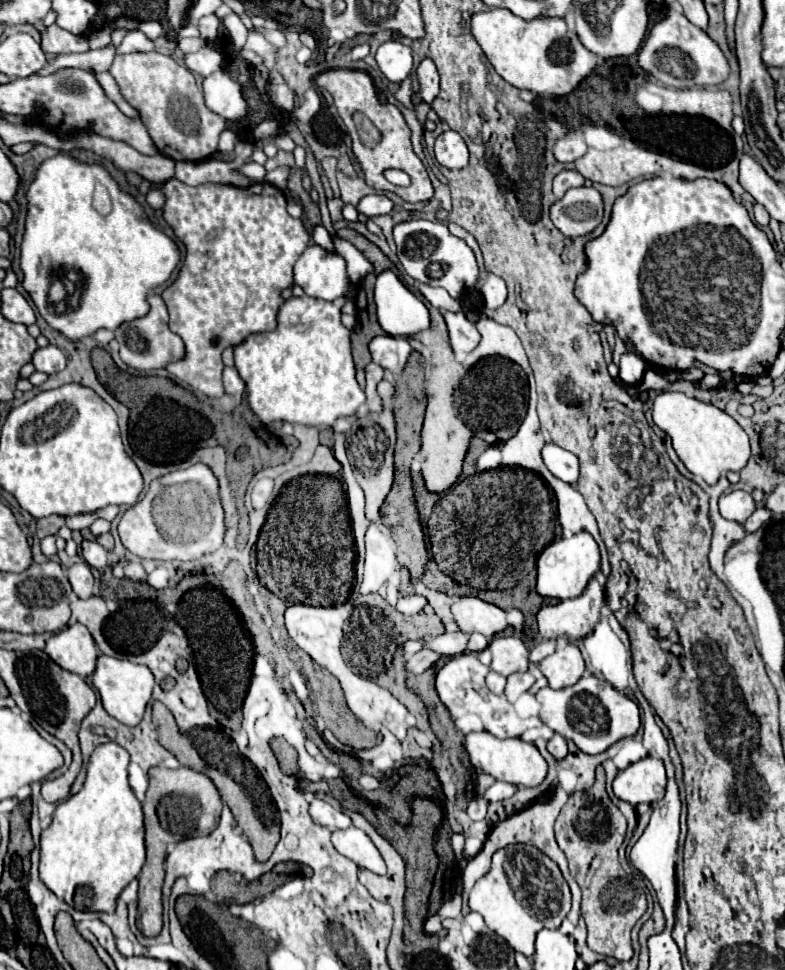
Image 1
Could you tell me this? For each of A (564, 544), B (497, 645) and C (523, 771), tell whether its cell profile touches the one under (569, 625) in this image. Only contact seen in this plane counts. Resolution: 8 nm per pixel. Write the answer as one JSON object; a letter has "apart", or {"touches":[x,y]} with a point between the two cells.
{"A":{"touches":[576,595]},"B":"apart","C":"apart"}

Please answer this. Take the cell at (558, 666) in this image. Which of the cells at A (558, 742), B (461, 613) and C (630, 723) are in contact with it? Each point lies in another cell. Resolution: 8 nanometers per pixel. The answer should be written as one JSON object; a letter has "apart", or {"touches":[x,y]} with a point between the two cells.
{"A":"apart","B":"apart","C":{"touches":[570,685]}}

